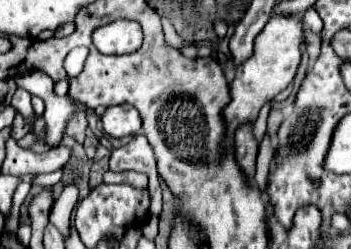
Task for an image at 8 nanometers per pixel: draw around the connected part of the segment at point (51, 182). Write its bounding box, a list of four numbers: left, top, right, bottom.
[32,171,66,187]

